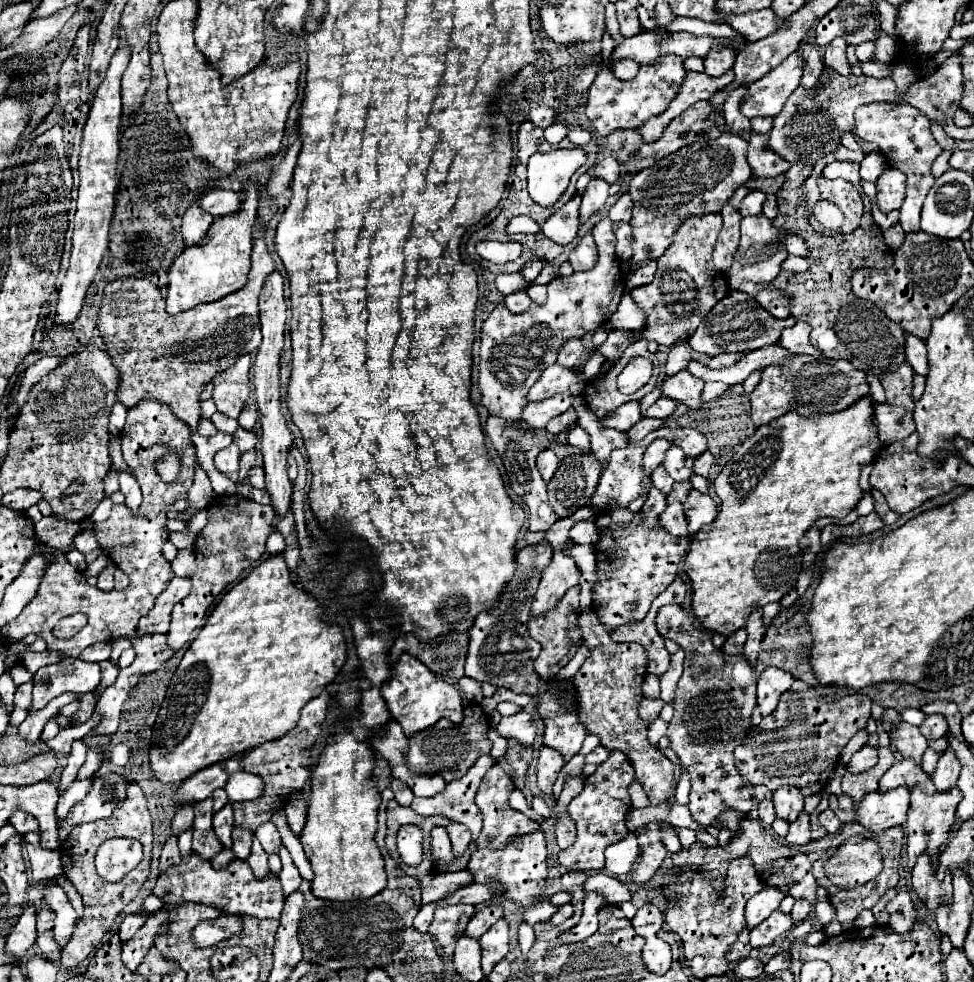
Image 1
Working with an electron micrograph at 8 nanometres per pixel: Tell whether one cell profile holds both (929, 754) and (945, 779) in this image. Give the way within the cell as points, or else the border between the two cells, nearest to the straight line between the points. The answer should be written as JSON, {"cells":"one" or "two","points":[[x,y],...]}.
{"cells":"two","points":[[931,777],[932,773],[936,771],[938,761],[940,760],[940,757],[942,757],[942,753],[944,752]]}

